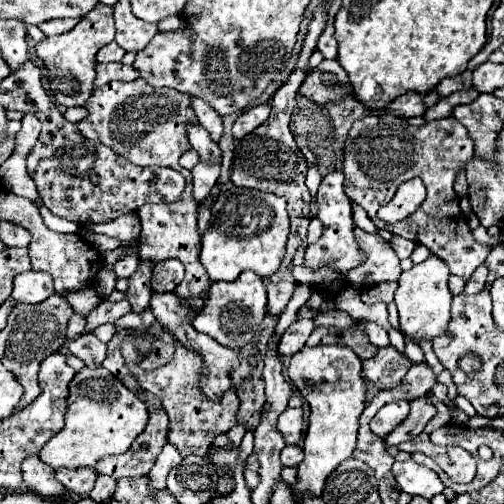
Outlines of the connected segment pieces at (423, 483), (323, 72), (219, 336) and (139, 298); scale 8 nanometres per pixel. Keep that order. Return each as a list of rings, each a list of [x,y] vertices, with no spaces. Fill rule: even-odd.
[[[414,460],[406,462],[396,462],[394,468],[394,478],[400,484],[402,492],[408,492],[412,496],[422,496],[422,498],[432,498],[444,490],[442,480],[438,474],[422,464],[416,464]]]
[[[322,60],[302,82],[298,90],[312,102],[328,104],[330,100],[342,100],[346,92],[352,92],[346,72],[336,60]]]
[[[246,270],[240,274],[236,282],[214,282],[210,286],[202,314],[198,314],[192,324],[198,332],[212,336],[222,346],[240,350],[254,338],[264,316],[266,316],[266,286],[258,274]]]
[[[148,260],[140,262],[138,270],[130,276],[130,286],[128,286],[126,298],[132,304],[134,312],[142,312],[142,310],[146,310],[150,306],[150,292],[152,292],[150,278],[152,278],[152,268],[154,268],[152,262],[148,262]]]

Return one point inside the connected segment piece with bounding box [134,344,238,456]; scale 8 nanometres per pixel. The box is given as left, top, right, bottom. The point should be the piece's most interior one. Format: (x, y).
(194, 423)

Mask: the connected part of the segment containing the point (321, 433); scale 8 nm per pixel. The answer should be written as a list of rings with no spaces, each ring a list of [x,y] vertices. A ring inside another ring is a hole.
[[[314,346],[314,348],[304,348],[298,354],[292,356],[288,376],[294,382],[294,386],[300,390],[300,394],[308,400],[310,404],[310,424],[308,432],[304,438],[304,462],[298,466],[298,484],[292,486],[294,494],[298,496],[300,492],[308,490],[314,496],[320,496],[326,476],[344,460],[348,460],[356,448],[356,434],[358,434],[358,418],[366,406],[366,380],[362,376],[362,360],[350,352],[348,346]]]

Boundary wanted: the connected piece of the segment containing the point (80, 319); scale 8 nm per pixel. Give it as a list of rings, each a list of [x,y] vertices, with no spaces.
[[[74,314],[74,316],[70,318],[70,322],[68,322],[66,340],[76,340],[76,338],[82,334],[84,326],[86,326],[86,316],[82,316],[82,314]]]

